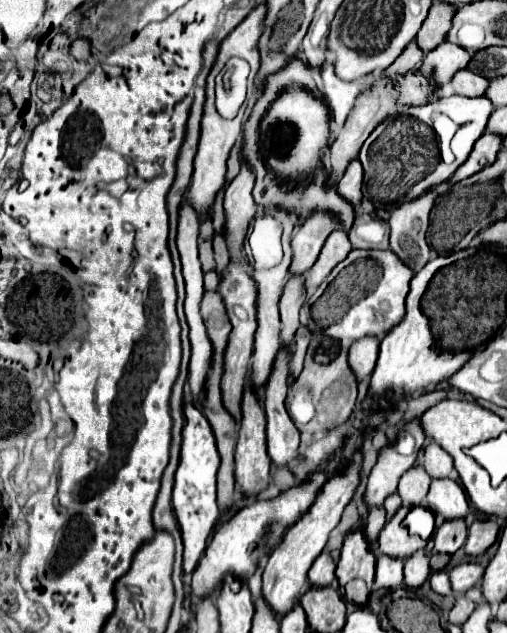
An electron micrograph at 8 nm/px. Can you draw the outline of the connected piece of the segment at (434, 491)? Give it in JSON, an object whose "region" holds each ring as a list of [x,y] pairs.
{"region":[[[446,478],[446,480],[432,480],[428,492],[428,508],[436,514],[438,522],[466,518],[468,514],[468,496],[460,482]]]}

